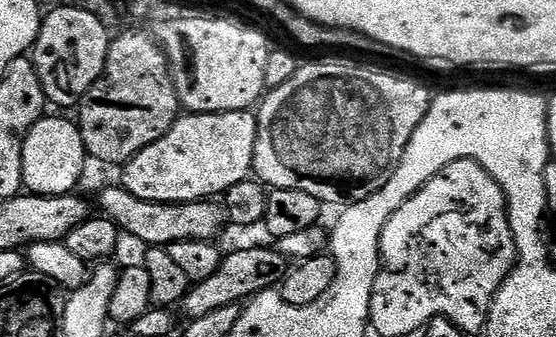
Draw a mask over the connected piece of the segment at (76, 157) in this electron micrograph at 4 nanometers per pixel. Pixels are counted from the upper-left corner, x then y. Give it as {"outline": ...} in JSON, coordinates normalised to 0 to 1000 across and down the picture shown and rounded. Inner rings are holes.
{"outline":[[[77,344],[54,380],[43,424],[40,463],[40,543],[56,576],[72,585],[115,579],[138,564],[140,534],[155,501],[158,457],[151,436],[151,412],[138,368],[119,347]]]}

